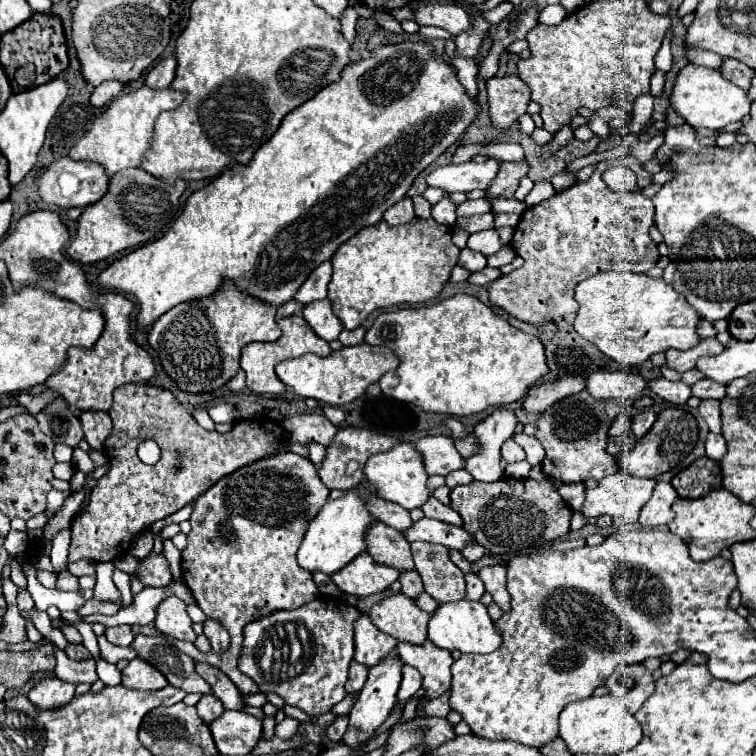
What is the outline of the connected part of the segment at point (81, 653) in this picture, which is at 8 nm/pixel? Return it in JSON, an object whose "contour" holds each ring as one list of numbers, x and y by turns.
{"contour":[[72,643,66,645,64,653,66,653,70,659,82,659,82,661,90,657,90,653,88,653,88,649,86,649,84,645,72,645]]}

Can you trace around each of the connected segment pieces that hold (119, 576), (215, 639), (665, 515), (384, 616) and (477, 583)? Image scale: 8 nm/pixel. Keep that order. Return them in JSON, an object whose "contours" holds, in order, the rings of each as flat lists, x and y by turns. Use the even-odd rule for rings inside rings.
{"contours":[[[116,569,116,571,114,571,114,583,116,583,118,591,122,593,124,605,128,607,128,605,130,605,130,601,132,601,132,591,130,591,130,575,128,575,128,573,124,573,124,571,120,571,120,569]],[[206,619,206,621,204,621,204,635,210,639,214,653,218,653,218,651,222,651,222,649,228,649,230,637,228,637,228,633,226,633,226,629,222,627,220,621]],[[656,483,654,493,650,497,650,501,642,507,640,511,640,525,644,529,654,529,654,527,664,527,674,519,674,513,670,509,670,505,674,503,674,499,678,497,676,489,670,483]],[[402,593,378,601,370,607,368,615,380,631,392,635,396,641,410,641,412,645,426,641,426,621,430,615]],[[468,573,466,575,466,595,464,595,464,599,468,599,468,601,480,601,482,595,484,595,484,583,482,583,482,579,478,575,474,575,474,573]]]}

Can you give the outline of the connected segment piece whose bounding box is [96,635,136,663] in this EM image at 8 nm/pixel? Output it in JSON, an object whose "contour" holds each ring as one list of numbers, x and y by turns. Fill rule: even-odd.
{"contour":[[104,635,96,637,98,639,98,647,100,647,100,657,108,663,118,663,120,659,134,659,136,651,132,647,116,647,112,643,108,643,108,639]]}

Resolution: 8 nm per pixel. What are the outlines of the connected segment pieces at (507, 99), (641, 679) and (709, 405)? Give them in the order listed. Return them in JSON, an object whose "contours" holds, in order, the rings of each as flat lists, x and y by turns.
{"contours":[[[490,77,486,81,490,119,498,131,506,131,512,123,526,113,530,99,530,89,520,77]],[[618,665,618,669,608,677,606,687,612,695,624,701,630,713,636,713,654,693,654,679,644,665]],[[704,399,698,407,700,415,706,419,712,433,720,433,720,401]]]}

